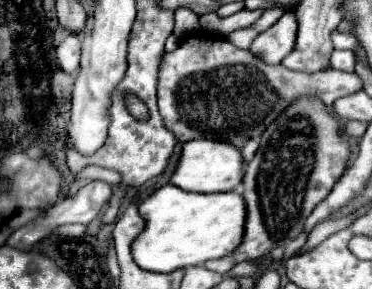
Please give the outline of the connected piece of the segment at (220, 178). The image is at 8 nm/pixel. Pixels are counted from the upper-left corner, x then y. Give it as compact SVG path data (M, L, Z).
M195 139L183 143L177 171L171 175L169 183L171 185L175 183L175 187L193 193L223 193L235 189L241 183L241 177L243 177L243 161L237 147L213 139Z

